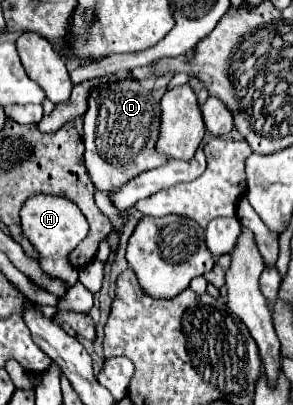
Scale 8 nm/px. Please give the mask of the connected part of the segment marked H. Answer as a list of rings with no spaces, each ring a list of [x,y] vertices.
[[[39,194],[25,202],[25,206],[21,210],[21,226],[23,226],[23,234],[31,240],[31,244],[39,252],[41,268],[47,270],[47,274],[61,278],[65,284],[73,286],[77,282],[77,270],[69,264],[67,254],[71,250],[75,250],[75,246],[89,232],[89,224],[85,220],[85,216],[81,214],[81,210],[67,198]]]

